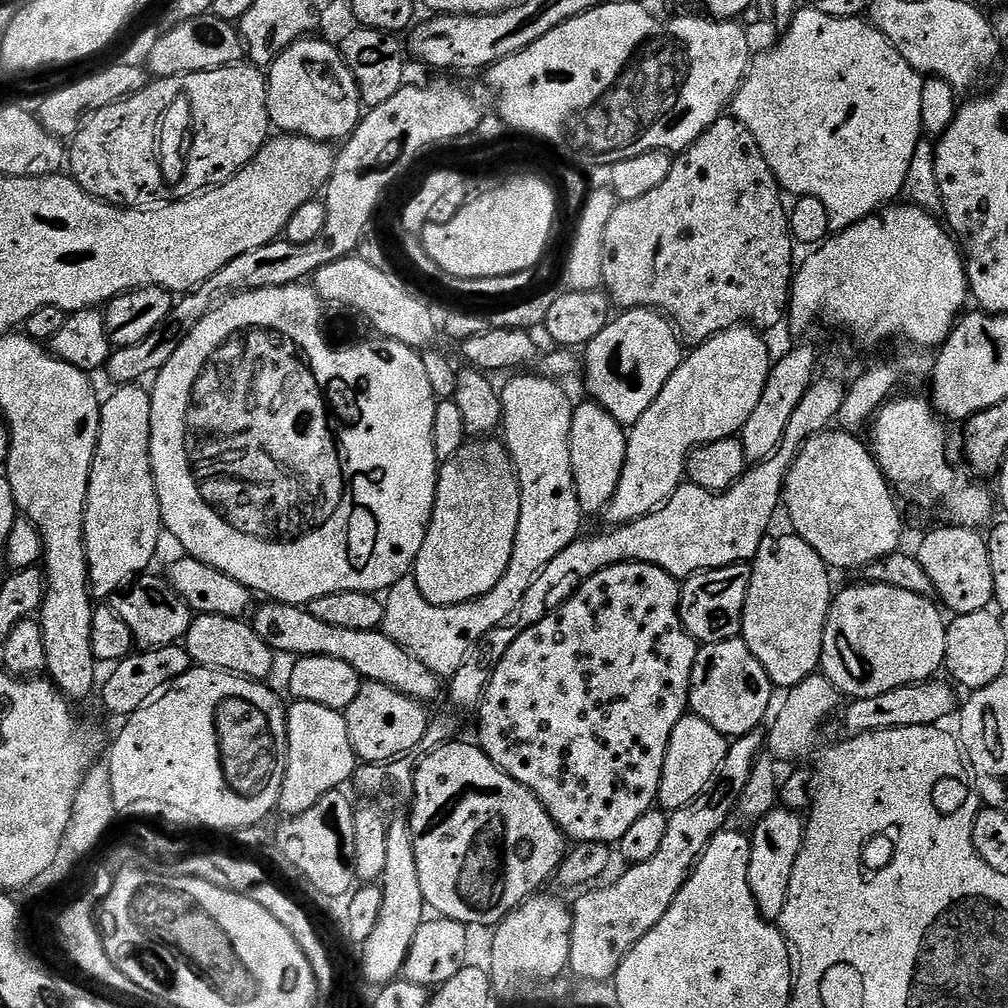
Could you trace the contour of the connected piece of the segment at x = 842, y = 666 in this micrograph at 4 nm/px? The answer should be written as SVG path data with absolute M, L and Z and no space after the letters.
M863 583L835 593L824 627L820 659L822 675L836 687L837 692L852 700L874 698L874 694L886 694L886 690L931 681L935 677L932 675L944 668L948 633L945 613L929 597L910 594L910 590L898 590L889 584Z

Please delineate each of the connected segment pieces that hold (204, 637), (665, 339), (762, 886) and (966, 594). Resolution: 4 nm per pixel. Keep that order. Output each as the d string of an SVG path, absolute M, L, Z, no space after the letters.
M197 615L183 638L182 647L188 651L193 665L201 668L214 668L218 672L231 672L233 676L246 676L261 682L267 681L272 672L274 653L271 646L258 638L251 623L235 616Z
M630 308L619 313L620 317L609 319L608 324L583 349L582 381L595 403L600 404L618 423L631 426L650 410L650 402L662 394L662 386L670 382L670 374L678 370L682 359L682 341L667 316L650 308Z
M775 807L761 820L755 821L753 832L750 832L752 849L750 850L750 866L748 881L750 894L754 894L754 902L765 920L779 921L782 910L786 906L786 898L790 890L790 874L794 874L794 862L804 844L806 820L801 813L789 812L787 808Z
M940 527L944 528L936 528L921 538L920 545L914 549L916 561L920 563L922 570L926 570L939 603L949 613L952 611L952 614L961 616L985 611L996 595L987 539L975 528Z

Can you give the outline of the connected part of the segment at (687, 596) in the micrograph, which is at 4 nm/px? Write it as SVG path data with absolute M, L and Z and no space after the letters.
M747 563L712 568L709 572L697 572L695 576L687 577L680 589L680 617L684 623L684 629L701 645L737 639L741 635L746 619L746 594L751 577L752 570Z

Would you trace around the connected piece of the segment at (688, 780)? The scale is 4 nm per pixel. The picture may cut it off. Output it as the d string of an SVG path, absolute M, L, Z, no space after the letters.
M685 714L678 726L674 726L674 734L670 734L670 746L666 750L660 783L659 807L671 814L694 802L698 794L702 794L702 790L706 790L706 786L716 777L717 770L728 756L728 745L729 741L718 730L714 730L710 722L702 722L702 718Z

